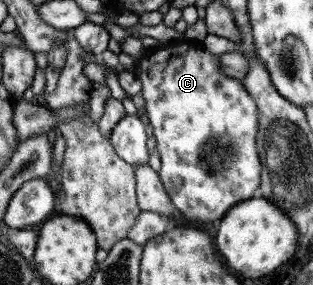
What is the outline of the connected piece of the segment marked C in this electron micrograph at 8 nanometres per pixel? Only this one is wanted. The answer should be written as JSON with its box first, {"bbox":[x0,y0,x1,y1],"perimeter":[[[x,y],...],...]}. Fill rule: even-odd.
{"bbox":[132,41,261,222],"perimeter":[[[176,41],[147,50],[132,65],[132,74],[141,82],[145,122],[151,125],[160,159],[157,172],[171,204],[189,220],[218,222],[237,201],[251,199],[259,188],[261,162],[255,145],[258,115],[255,102],[240,80],[222,74],[218,55],[207,52],[201,44]]]}

